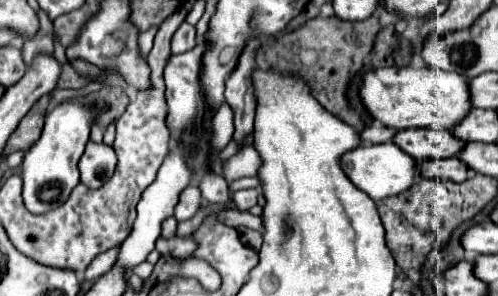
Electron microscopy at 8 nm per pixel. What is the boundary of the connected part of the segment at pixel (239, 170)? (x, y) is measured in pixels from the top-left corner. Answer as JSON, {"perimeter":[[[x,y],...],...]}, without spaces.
{"perimeter":[[[245,146],[239,154],[235,154],[233,158],[229,158],[225,162],[225,176],[227,180],[237,180],[243,176],[257,176],[257,170],[261,168],[261,160],[259,160],[259,152],[253,150],[253,146]]]}

